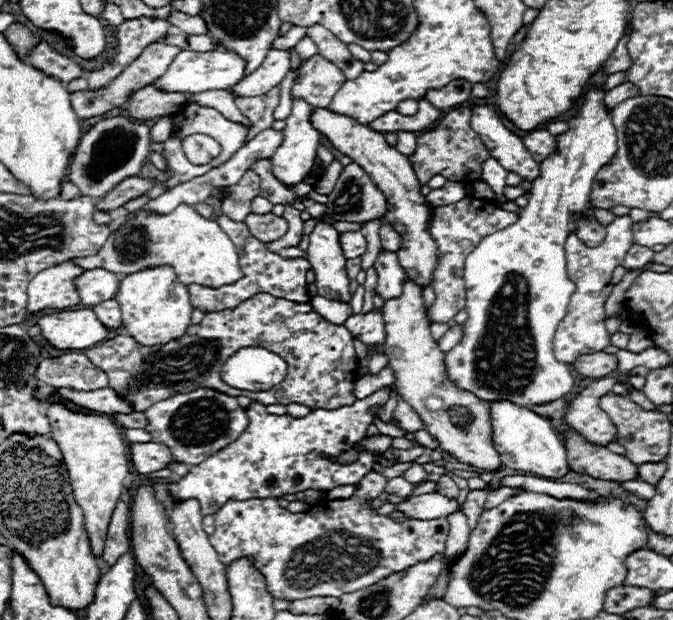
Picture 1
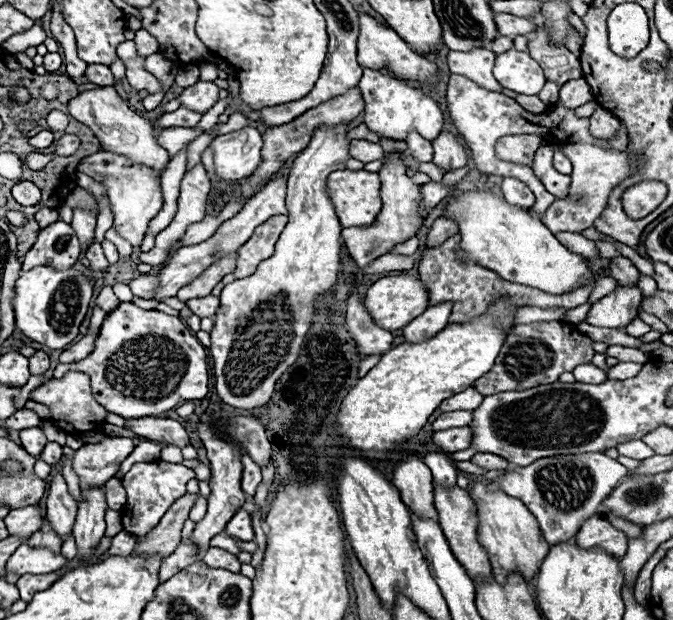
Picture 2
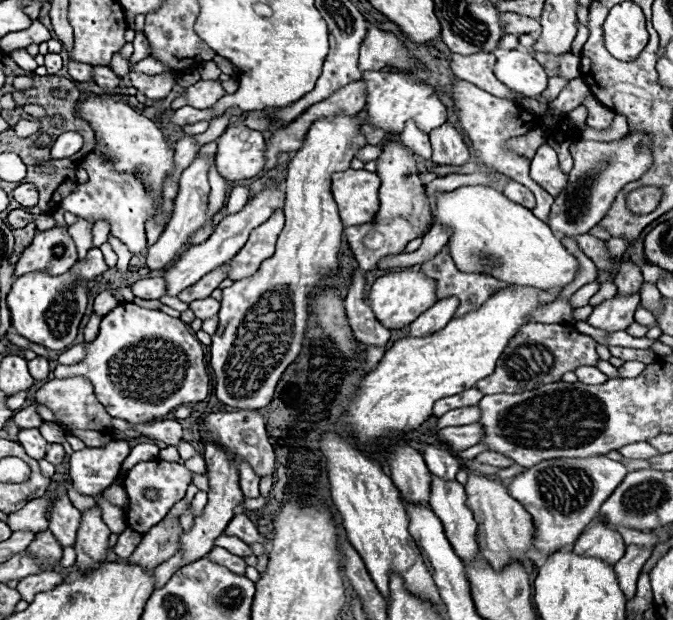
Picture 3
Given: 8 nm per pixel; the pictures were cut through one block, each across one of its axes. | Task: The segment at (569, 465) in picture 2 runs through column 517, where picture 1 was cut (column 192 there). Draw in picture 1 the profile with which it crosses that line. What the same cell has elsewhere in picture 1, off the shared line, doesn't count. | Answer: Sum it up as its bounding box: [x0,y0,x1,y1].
[168,386,392,514]

